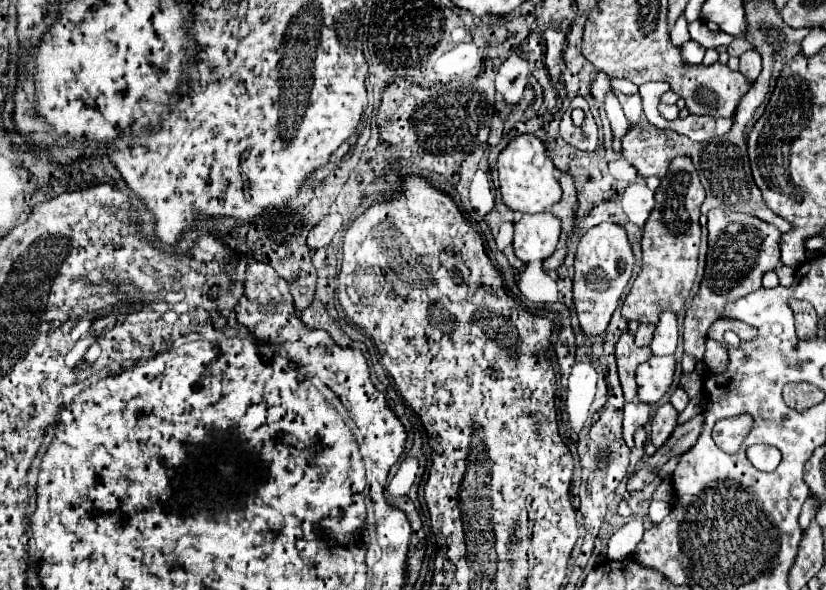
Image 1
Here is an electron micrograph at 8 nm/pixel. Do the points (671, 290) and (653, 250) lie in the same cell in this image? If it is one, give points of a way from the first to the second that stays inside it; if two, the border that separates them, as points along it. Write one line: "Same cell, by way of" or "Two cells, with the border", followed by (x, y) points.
Same cell, by way of (666, 269)

